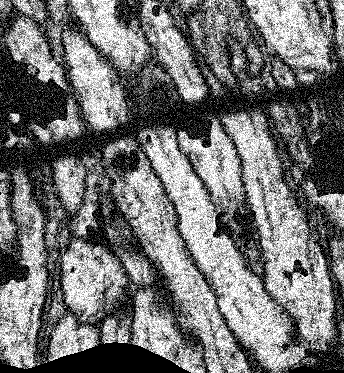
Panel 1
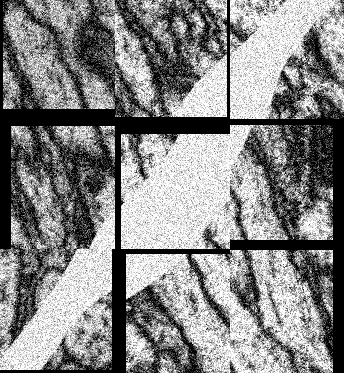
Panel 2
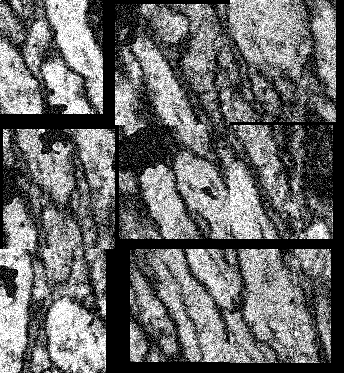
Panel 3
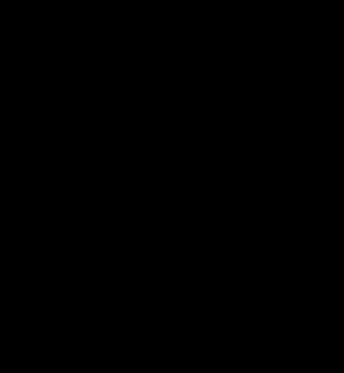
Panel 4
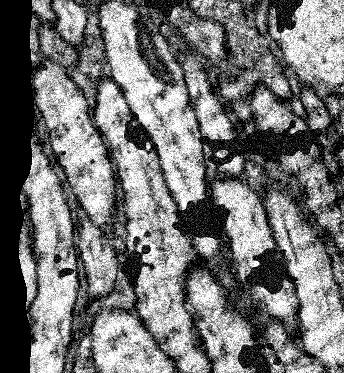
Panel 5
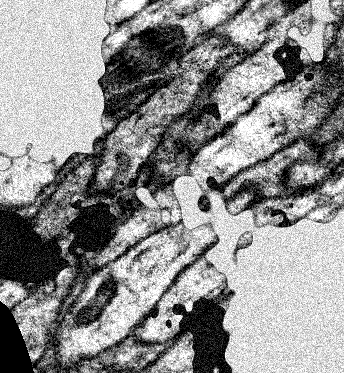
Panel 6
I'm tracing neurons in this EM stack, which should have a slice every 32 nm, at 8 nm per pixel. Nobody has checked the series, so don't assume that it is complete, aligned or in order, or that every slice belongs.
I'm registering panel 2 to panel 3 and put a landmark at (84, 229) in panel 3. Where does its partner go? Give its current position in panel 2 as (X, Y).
(60, 197)

